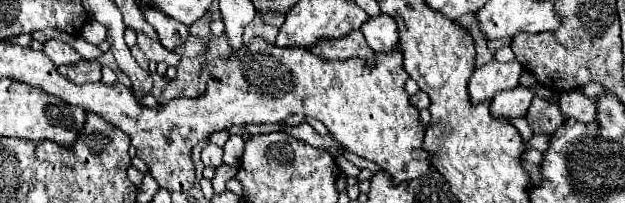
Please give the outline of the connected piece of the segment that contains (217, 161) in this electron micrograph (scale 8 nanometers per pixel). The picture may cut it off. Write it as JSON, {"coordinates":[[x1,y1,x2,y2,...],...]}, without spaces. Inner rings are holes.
{"coordinates":[[208,144,204,150,202,150,202,162,204,166,214,166,218,168,222,164,222,148,214,146,214,144]]}

